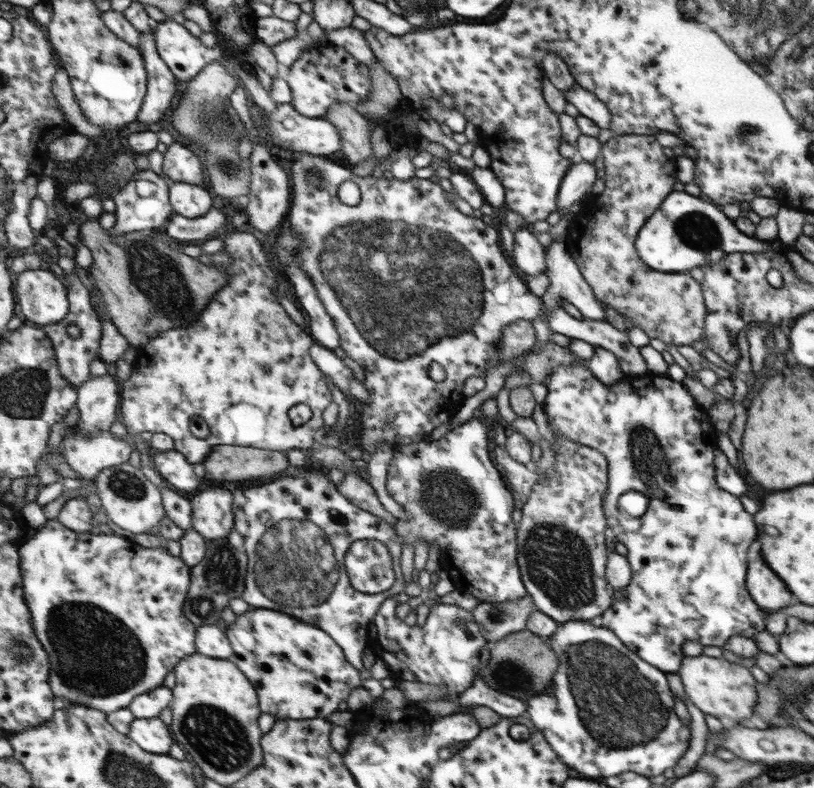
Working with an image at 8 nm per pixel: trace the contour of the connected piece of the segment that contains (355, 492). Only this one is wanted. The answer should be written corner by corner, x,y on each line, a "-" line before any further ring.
346,474
345,479
339,484
339,488
350,500
368,512
388,521
395,528
397,518
385,509
373,486
368,481
360,480
358,474

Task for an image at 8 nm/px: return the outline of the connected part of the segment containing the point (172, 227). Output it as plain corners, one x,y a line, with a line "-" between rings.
212,210
210,216
206,215
197,219
175,214
163,230
163,235
174,243
186,240
204,240
214,232
224,232
228,218
220,210

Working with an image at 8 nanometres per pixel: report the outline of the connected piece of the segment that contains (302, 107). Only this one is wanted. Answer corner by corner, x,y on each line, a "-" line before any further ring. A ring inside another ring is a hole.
314,38
311,50
305,52
302,58
291,68
289,83
293,88
291,102
300,114
320,118
329,114
330,107
338,101
345,103
366,102
372,94
372,74
369,67
358,60
347,48
334,44
332,40

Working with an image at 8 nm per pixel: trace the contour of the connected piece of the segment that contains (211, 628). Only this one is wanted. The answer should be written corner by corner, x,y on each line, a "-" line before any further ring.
216,622
199,625
197,629
197,649
198,652
205,653
206,656
224,659
232,658
235,653
228,633
224,632
222,628
218,628

